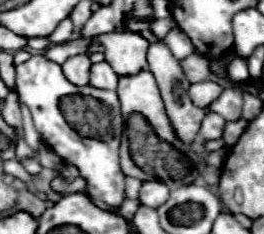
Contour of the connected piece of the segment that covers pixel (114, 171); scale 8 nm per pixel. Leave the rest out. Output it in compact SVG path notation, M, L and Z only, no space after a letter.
M34 54L30 60L26 60L24 64L16 66L16 92L18 98L30 108L32 120L36 130L40 132L42 140L46 142L48 148L52 148L66 164L72 164L80 170L80 176L86 180L86 190L90 196L106 202L108 206L118 208L122 204L122 200L126 198L124 194L124 172L118 162L118 146L120 146L120 138L114 136L112 140L88 140L78 136L64 120L62 120L62 112L58 112L58 100L62 96L68 94L82 94L82 96L94 96L102 102L106 102L112 108L112 116L114 116L114 130L120 130L124 126L124 120L120 116L120 102L118 102L118 94L114 90L100 90L94 86L74 86L66 80L66 76L62 74L60 66L54 64L52 60L46 60L44 54Z

